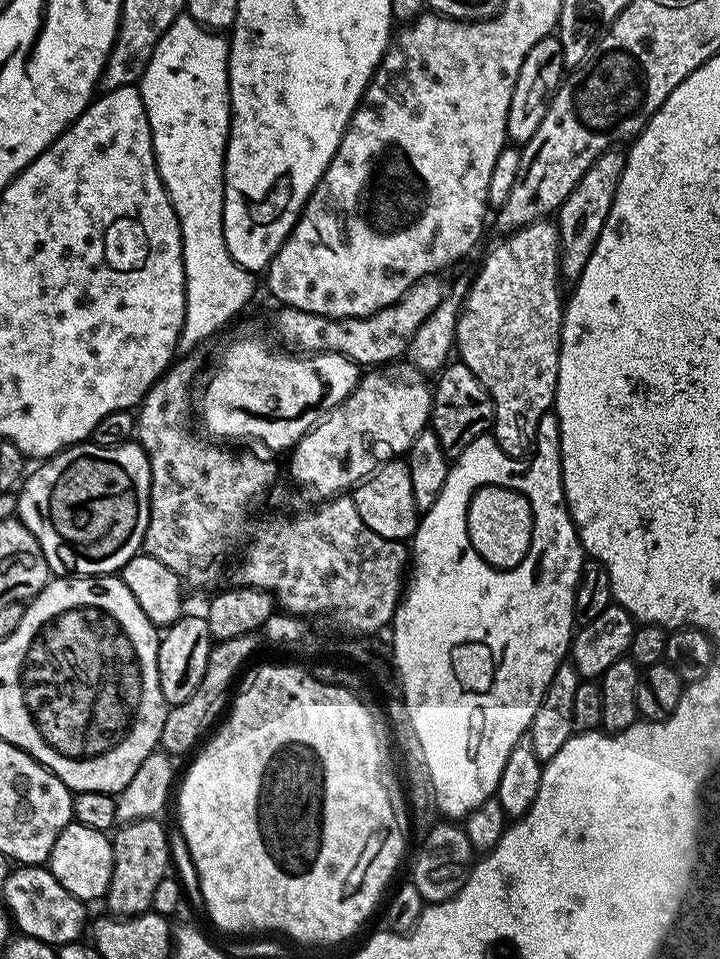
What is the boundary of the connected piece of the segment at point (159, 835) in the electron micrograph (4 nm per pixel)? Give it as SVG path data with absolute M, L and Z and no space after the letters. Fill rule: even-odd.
M159 819L130 820L121 823L111 837L114 850L114 870L106 897L109 913L120 918L138 916L152 907L154 890L158 882L169 875L168 868L168 832L160 825Z

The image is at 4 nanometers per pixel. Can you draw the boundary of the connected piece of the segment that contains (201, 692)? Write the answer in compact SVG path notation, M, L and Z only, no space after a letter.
M245 634L213 643L208 659L208 672L204 675L200 688L186 702L167 709L160 735L163 751L169 754L188 751L191 753L201 743L202 738L209 735L210 729L217 723L216 707L223 702L224 695L227 694L228 687L232 684L232 679L239 674L240 667L251 658L252 651L259 646L260 642L262 643L262 640L259 635Z

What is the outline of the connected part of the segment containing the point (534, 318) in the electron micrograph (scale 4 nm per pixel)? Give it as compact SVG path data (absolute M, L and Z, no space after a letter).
M552 222L529 224L527 228L513 231L501 244L494 245L476 272L476 281L464 300L464 309L458 312L455 351L458 356L460 352L459 359L470 366L488 392L494 413L494 432L501 441L516 440L519 436L535 437L540 431L541 420L549 415L556 398L560 326L564 323L565 305L562 296L560 300L560 234L555 223L548 223Z

